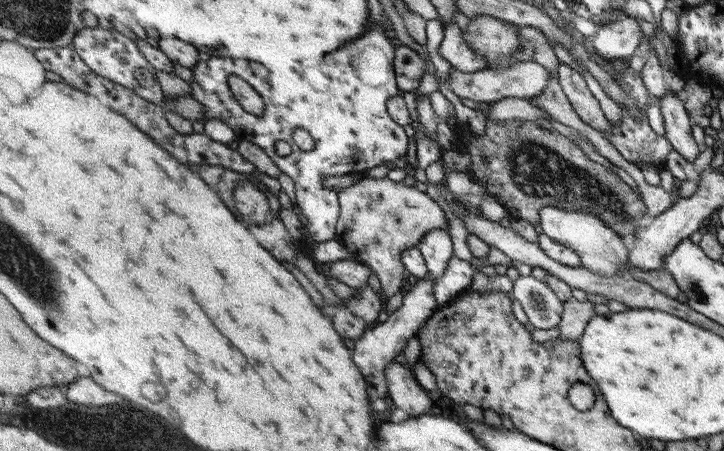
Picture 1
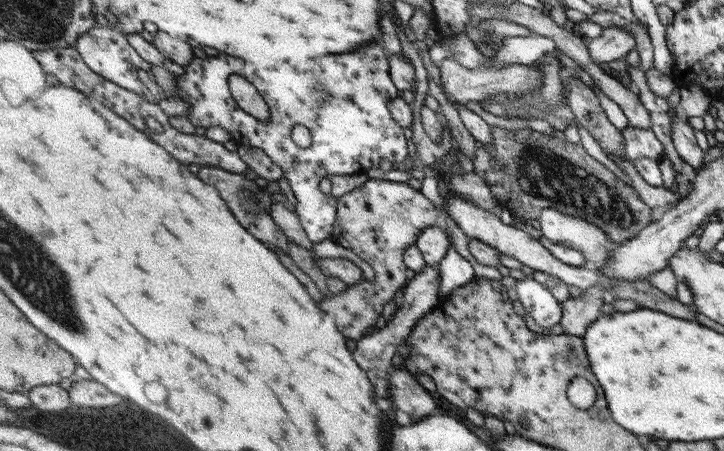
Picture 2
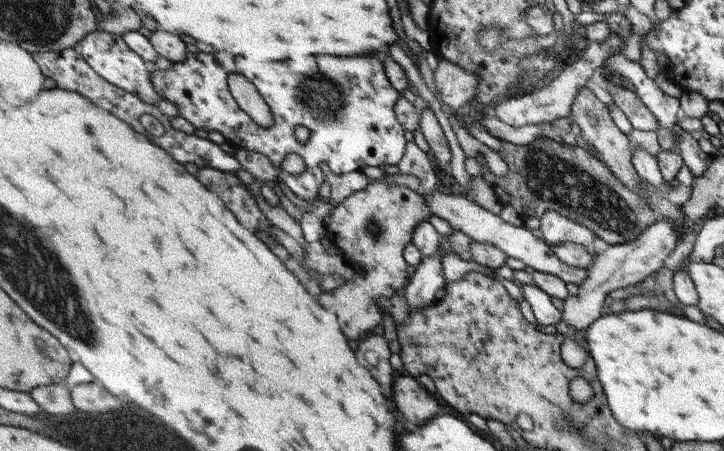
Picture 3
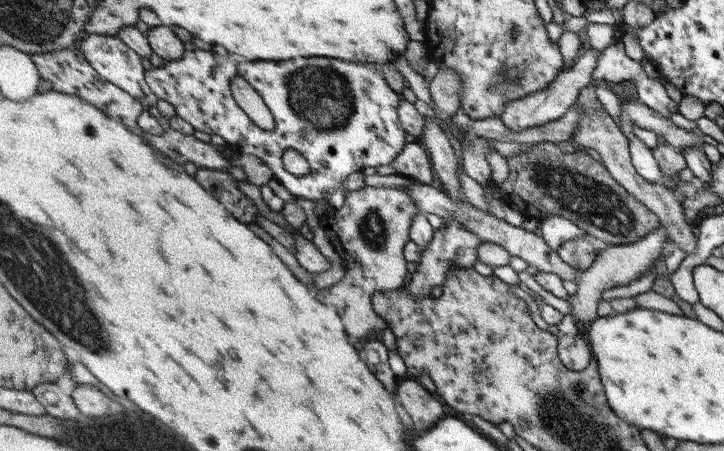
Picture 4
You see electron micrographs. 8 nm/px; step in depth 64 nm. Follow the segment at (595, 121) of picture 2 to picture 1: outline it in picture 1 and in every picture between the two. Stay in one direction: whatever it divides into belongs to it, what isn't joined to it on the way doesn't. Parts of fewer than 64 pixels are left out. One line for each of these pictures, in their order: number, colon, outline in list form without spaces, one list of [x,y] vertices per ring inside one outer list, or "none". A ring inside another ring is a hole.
1: [[[559,64],[559,68],[557,68],[557,76],[559,76],[561,90],[565,92],[569,106],[573,108],[577,118],[609,142],[613,126],[605,120],[605,116],[599,108],[599,102],[591,96],[591,92],[587,90],[587,86],[583,82],[583,76],[563,64]]]

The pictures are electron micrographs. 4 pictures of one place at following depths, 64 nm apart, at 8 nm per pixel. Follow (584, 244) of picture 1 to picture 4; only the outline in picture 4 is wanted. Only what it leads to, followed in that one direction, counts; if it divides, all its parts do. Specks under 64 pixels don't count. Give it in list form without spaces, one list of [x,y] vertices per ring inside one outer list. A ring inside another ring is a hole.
[[[563,216],[543,218],[539,232],[541,232],[541,240],[545,242],[545,246],[551,248],[553,252],[559,252],[561,246],[569,244],[569,240],[577,240],[577,236],[583,234],[583,230],[577,224],[573,224],[571,220]]]

